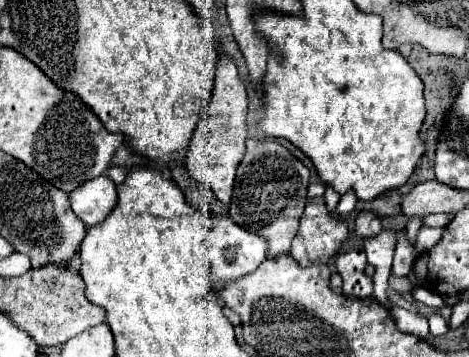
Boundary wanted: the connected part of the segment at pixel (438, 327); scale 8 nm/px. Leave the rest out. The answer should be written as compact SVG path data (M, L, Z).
M431 313L427 319L429 319L429 327L431 327L431 333L433 335L441 335L441 333L447 333L449 331L447 321L439 313Z

